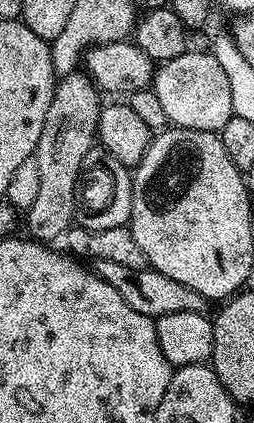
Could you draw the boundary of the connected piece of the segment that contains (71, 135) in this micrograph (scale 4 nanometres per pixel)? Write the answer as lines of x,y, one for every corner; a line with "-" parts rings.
76,70
68,76
58,77
53,94
53,102
49,102
49,110
45,113
45,126
41,126
41,138
35,147
33,165
35,164
35,197
27,208
27,228
30,239
40,242
58,241
75,220
75,189
79,187
81,166
85,162
85,154
97,144
97,125
101,107
101,93
82,71

